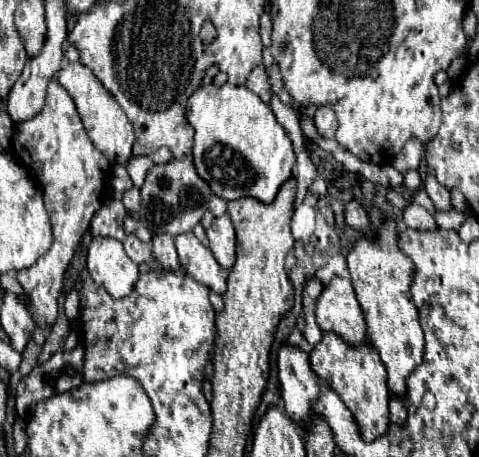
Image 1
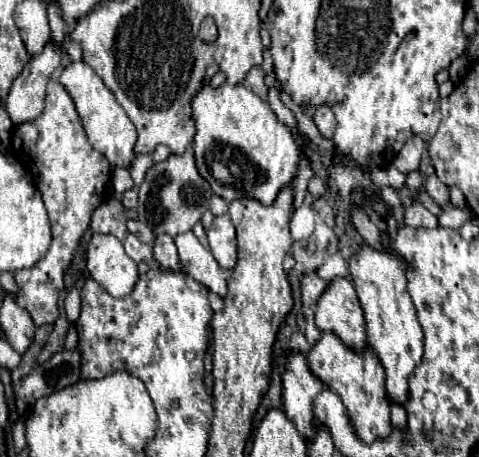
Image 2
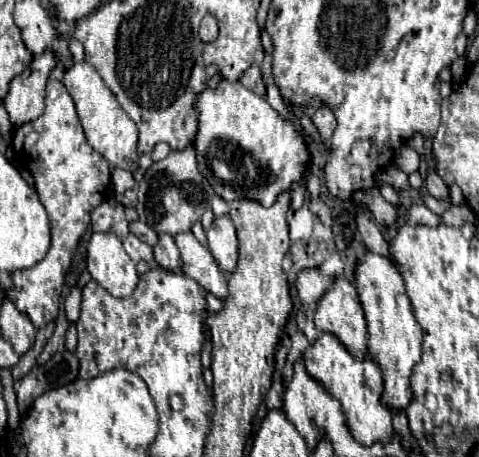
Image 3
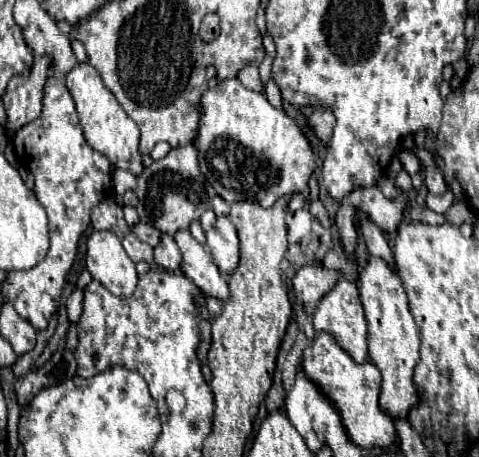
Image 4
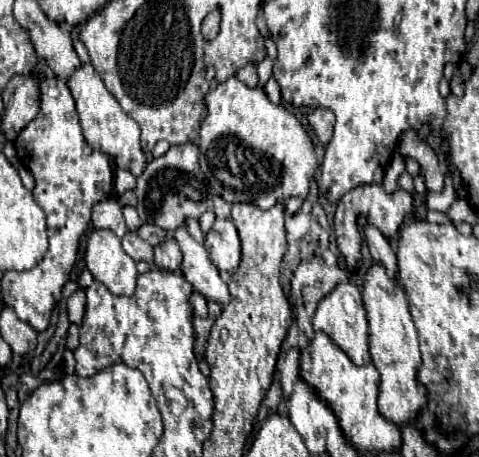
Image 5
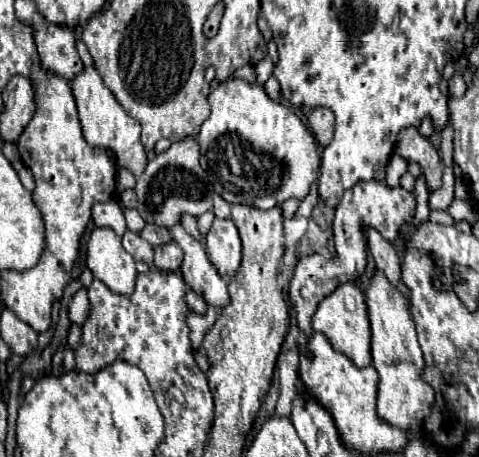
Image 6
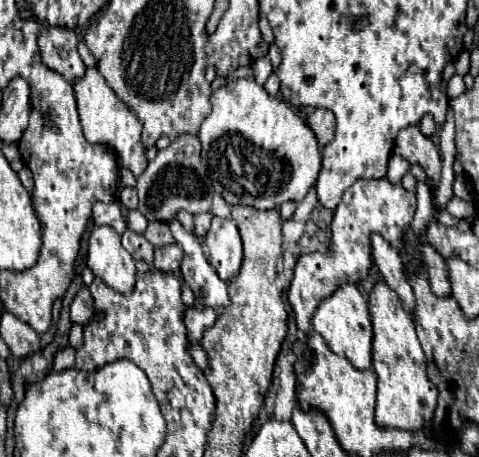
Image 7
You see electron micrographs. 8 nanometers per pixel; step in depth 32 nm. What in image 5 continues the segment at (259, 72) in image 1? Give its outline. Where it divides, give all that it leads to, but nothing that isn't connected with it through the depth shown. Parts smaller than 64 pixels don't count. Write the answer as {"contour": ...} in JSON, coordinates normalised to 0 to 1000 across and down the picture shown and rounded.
{"contour":[[[518,140],[518,144],[501,149],[497,162],[493,162],[493,171],[501,179],[509,179],[514,188],[522,188],[522,193],[543,193],[543,184],[539,184],[539,158],[534,158],[530,140]]]}

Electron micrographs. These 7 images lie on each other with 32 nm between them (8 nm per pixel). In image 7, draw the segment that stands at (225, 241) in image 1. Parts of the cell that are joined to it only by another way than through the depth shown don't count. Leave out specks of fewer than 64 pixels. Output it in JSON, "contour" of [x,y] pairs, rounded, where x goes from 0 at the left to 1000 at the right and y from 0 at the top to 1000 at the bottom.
{"contour":[[[451,477],[422,525],[434,573],[451,586],[463,613],[484,613],[505,578],[505,530],[497,499],[484,481]]]}

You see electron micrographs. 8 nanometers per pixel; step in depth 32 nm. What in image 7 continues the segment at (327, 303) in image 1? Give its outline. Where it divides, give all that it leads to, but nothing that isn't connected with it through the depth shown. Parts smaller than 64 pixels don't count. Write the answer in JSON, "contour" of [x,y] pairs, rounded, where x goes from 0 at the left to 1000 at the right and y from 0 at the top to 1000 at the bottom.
{"contour":[[[739,621],[710,626],[693,648],[676,652],[656,683],[651,718],[668,735],[676,735],[681,753],[701,770],[722,779],[743,805],[760,810],[777,801],[777,705],[768,683],[768,661],[752,643],[752,635]]]}

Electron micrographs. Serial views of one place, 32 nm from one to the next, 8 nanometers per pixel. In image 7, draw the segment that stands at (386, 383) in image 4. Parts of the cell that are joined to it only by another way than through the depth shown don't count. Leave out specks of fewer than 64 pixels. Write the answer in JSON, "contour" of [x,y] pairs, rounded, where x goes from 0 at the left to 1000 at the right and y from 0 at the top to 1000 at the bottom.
{"contour":[[[789,613],[768,648],[777,691],[777,805],[789,818],[789,875],[785,875],[785,923],[793,932],[877,945],[898,932],[906,906],[910,845],[889,827],[889,788],[868,740],[864,700],[843,678],[835,648],[802,617]]]}

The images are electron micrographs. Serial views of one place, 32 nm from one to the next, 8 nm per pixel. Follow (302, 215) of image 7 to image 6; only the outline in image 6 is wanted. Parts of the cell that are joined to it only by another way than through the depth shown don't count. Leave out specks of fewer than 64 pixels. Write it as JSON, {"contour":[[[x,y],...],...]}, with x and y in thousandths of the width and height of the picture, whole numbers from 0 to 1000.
{"contour":[[[656,398],[651,403],[651,411],[647,411],[647,425],[626,442],[626,455],[622,455],[622,473],[647,473],[647,464],[651,464],[651,455],[656,455],[656,446],[664,442],[664,403]]]}

